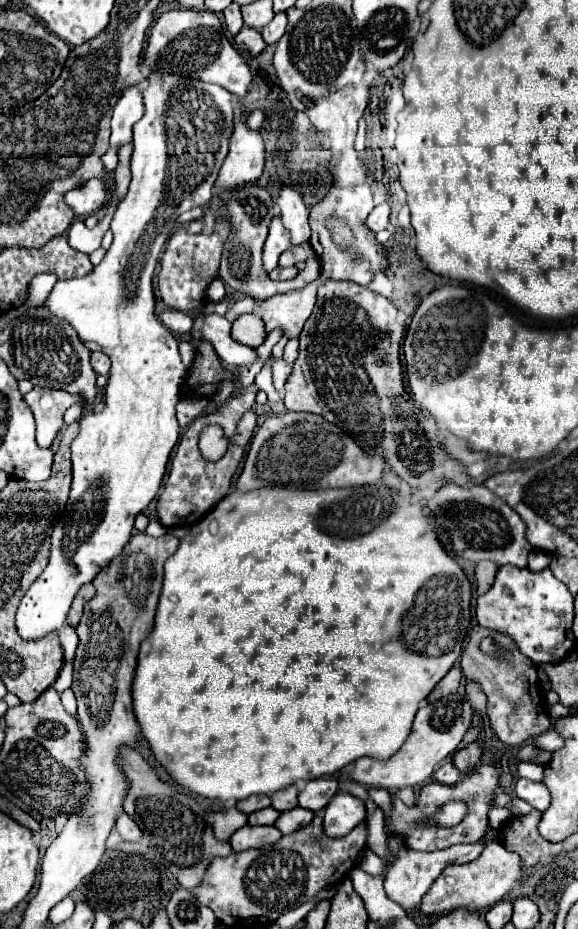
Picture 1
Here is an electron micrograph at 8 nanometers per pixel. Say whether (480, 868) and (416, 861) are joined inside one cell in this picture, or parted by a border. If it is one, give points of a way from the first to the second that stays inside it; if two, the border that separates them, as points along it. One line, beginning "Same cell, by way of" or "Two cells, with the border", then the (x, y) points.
Two cells, with the border (421, 902), (427, 891), (431, 888), (431, 885), (447, 867), (453, 865), (461, 866), (478, 859), (479, 855), (483, 852), (485, 838)

